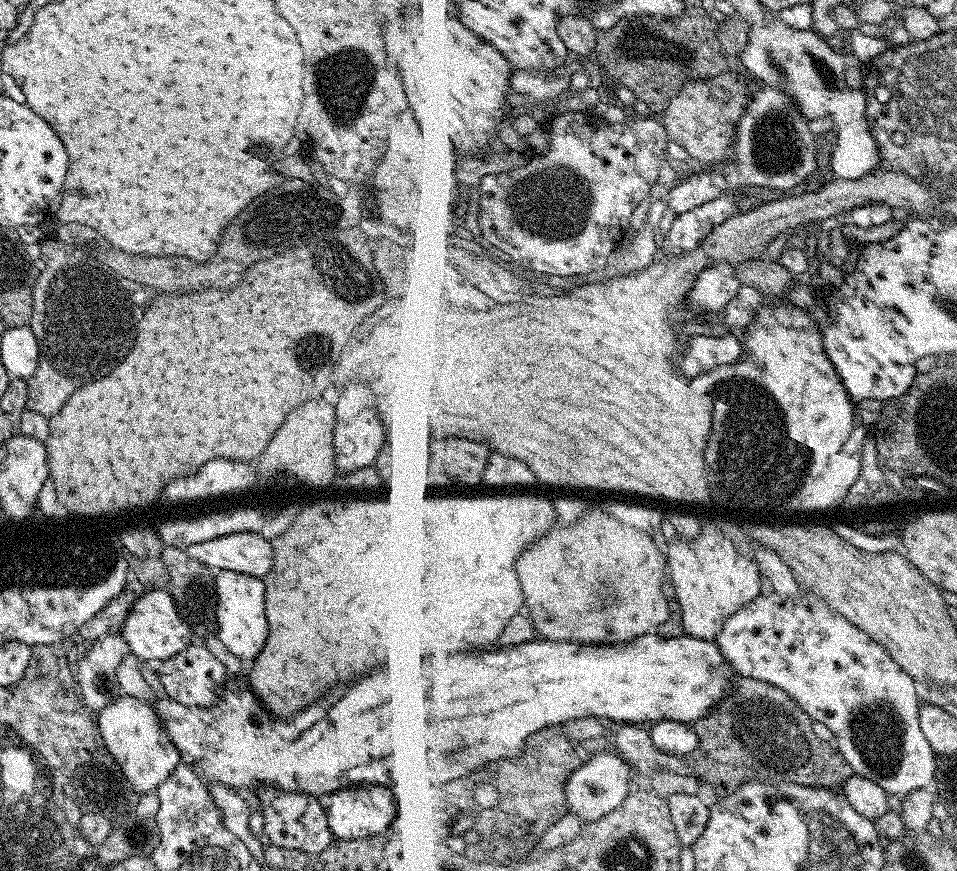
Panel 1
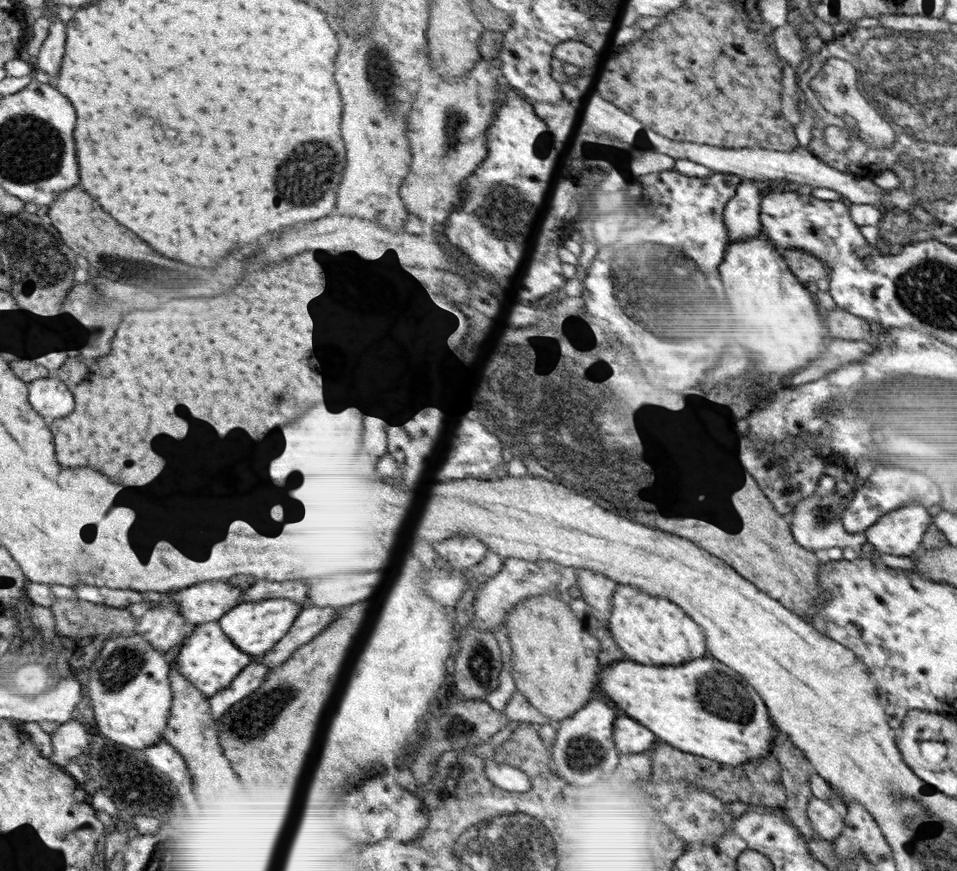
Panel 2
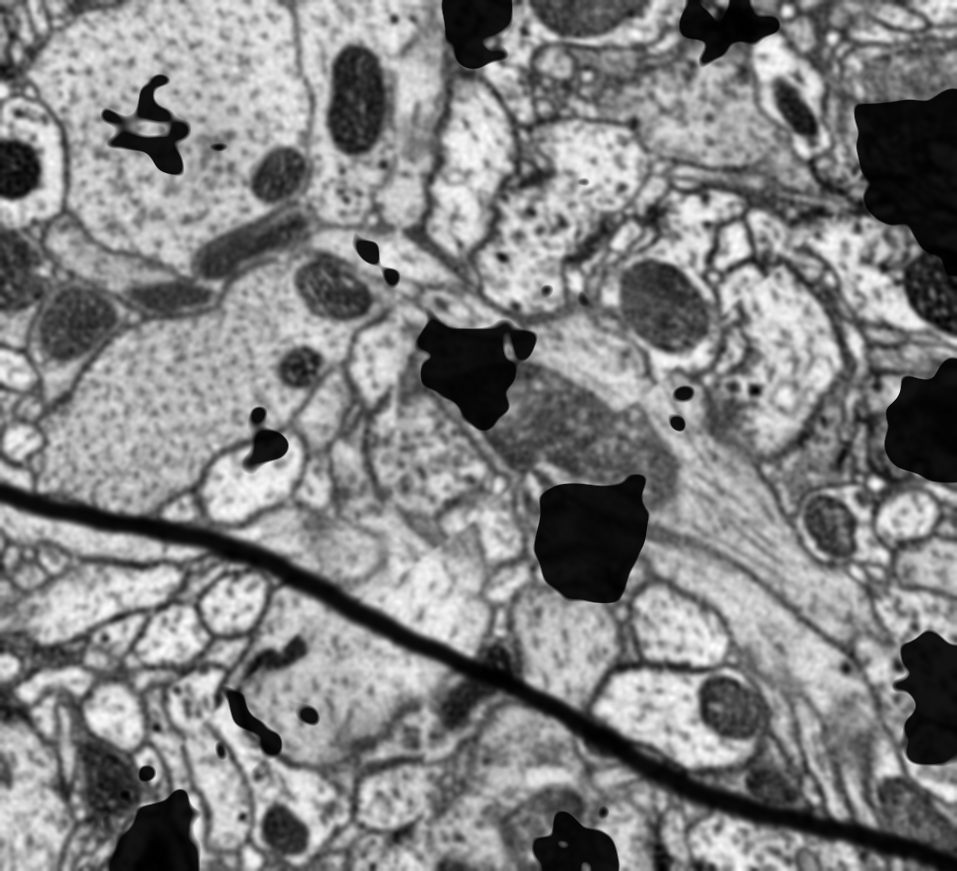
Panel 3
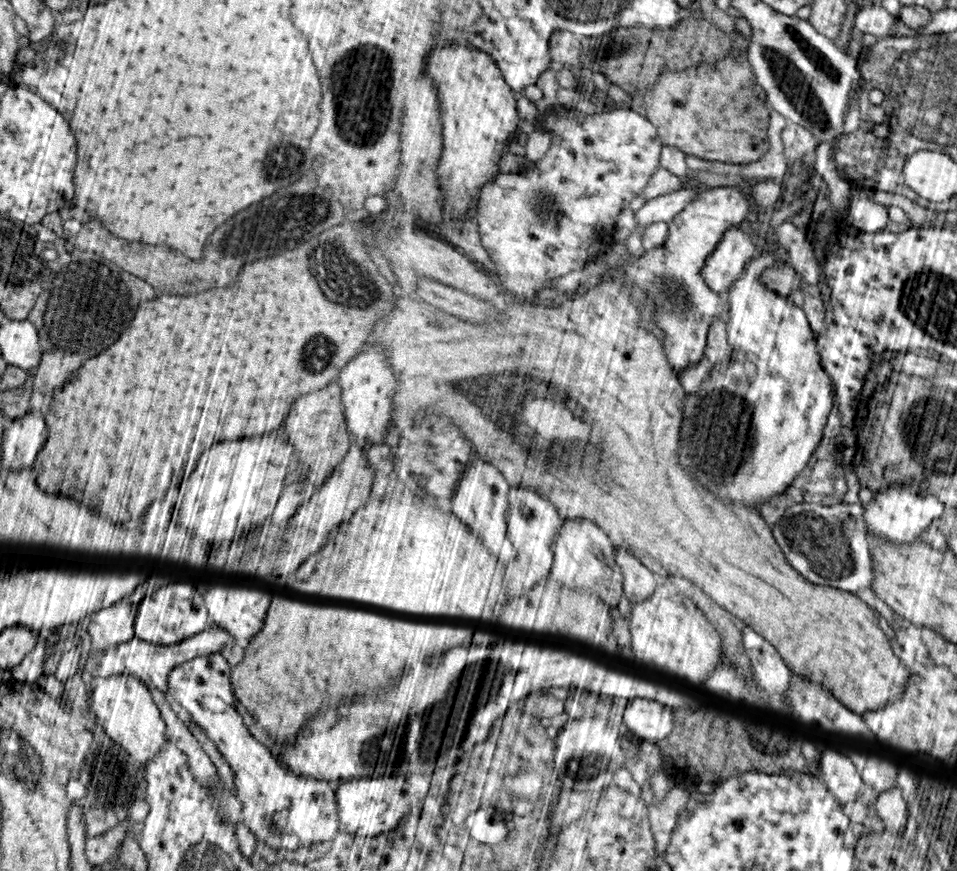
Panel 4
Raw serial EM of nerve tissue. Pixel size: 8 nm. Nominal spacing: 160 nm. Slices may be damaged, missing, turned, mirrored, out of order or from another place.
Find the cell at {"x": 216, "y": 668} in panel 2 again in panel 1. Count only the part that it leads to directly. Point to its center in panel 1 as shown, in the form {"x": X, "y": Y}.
{"x": 154, "y": 628}

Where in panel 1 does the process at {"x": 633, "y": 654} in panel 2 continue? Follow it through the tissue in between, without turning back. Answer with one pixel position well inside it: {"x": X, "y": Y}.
{"x": 713, "y": 579}

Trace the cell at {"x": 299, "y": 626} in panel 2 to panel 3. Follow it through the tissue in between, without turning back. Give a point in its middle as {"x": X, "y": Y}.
{"x": 227, "y": 652}

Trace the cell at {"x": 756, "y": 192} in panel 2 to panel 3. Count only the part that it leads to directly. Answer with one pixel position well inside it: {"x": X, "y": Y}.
{"x": 736, "y": 246}

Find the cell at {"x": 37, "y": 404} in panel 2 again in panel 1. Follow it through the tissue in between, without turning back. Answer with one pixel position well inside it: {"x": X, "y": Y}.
{"x": 22, "y": 469}

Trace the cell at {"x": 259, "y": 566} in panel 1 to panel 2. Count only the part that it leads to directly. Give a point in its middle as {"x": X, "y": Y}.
{"x": 343, "y": 590}

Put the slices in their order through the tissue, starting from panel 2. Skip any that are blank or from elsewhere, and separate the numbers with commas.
2, 3, 4, 1

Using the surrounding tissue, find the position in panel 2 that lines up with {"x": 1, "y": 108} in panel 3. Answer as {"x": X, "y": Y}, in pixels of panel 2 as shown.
{"x": 15, "y": 94}

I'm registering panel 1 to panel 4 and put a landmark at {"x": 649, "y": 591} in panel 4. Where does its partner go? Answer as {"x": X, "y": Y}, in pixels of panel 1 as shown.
{"x": 688, "y": 546}

